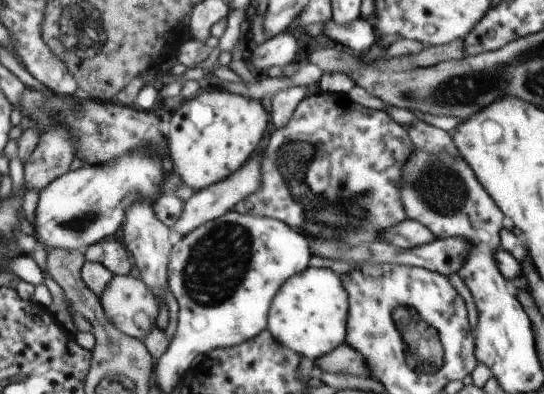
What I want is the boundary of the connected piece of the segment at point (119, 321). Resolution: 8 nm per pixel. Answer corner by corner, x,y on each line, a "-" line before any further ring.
115,275
111,284
104,290
104,294
100,296
102,306
104,306
106,316
108,316
110,322
120,332
142,342
158,328
156,325
159,308
158,299
156,294
152,292
152,288
142,278
134,278
130,275

